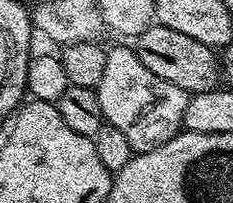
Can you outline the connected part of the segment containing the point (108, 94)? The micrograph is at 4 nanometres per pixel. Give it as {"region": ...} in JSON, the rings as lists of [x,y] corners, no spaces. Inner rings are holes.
{"region":[[[130,46],[107,51],[105,73],[101,75],[97,90],[104,120],[125,136],[132,152],[165,145],[165,141],[179,134],[183,126],[188,92],[177,89],[177,85],[169,85],[169,81],[165,81],[165,77],[157,77],[157,73],[149,73]]]}

